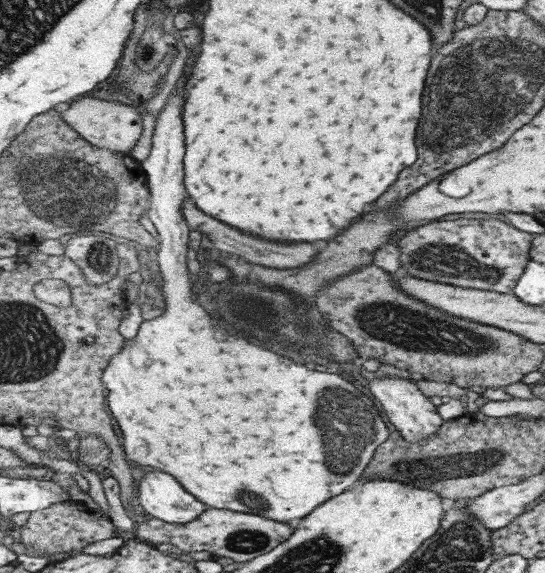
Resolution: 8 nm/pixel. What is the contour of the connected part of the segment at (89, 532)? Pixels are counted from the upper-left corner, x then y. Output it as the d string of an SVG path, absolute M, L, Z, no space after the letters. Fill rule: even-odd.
M70 500L31 512L26 524L20 527L20 536L25 546L36 548L41 554L67 552L79 555L81 550L96 542L116 537L117 527L108 513L102 510L89 510L82 504Z

